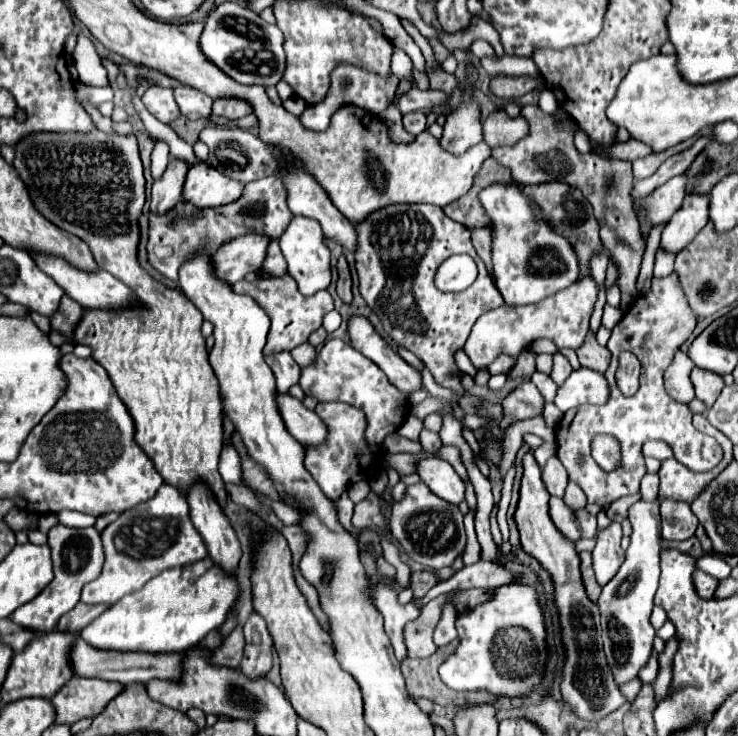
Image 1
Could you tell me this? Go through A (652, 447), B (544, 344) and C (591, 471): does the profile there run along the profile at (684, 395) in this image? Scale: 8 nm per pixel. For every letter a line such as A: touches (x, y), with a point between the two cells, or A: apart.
A: apart
B: apart
C: touches (664, 382)

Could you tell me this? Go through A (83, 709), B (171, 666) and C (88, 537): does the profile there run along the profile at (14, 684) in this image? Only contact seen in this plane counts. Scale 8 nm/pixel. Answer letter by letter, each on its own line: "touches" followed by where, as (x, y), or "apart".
A: touches (60, 688)
B: touches (68, 654)
C: touches (45, 632)

